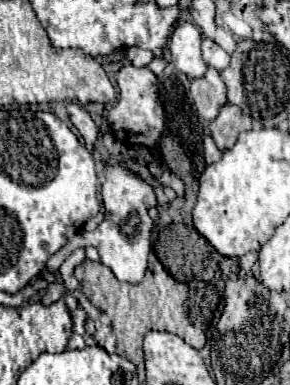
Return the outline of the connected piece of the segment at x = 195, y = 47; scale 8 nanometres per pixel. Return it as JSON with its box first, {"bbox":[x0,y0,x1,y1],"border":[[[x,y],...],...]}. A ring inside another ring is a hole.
{"bbox":[169,22,207,78],"border":[[[179,22],[169,38],[173,66],[187,78],[203,78],[207,64],[201,58],[201,32],[191,22]]]}

